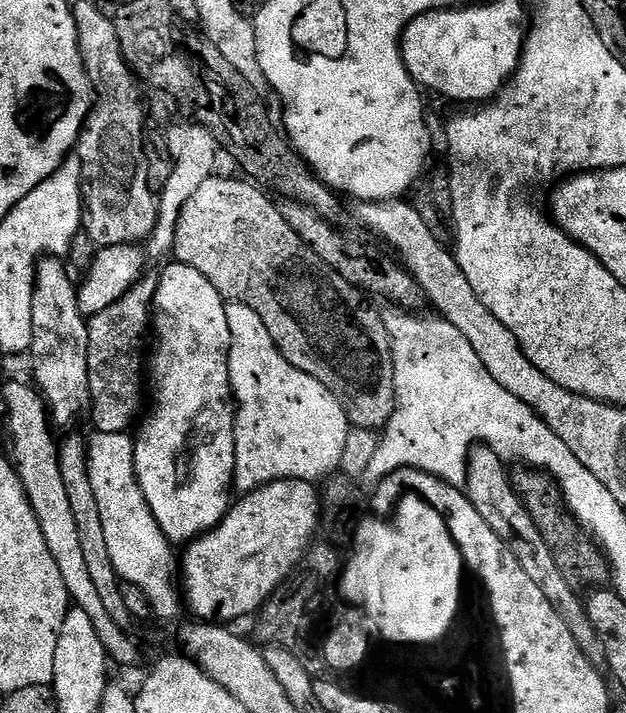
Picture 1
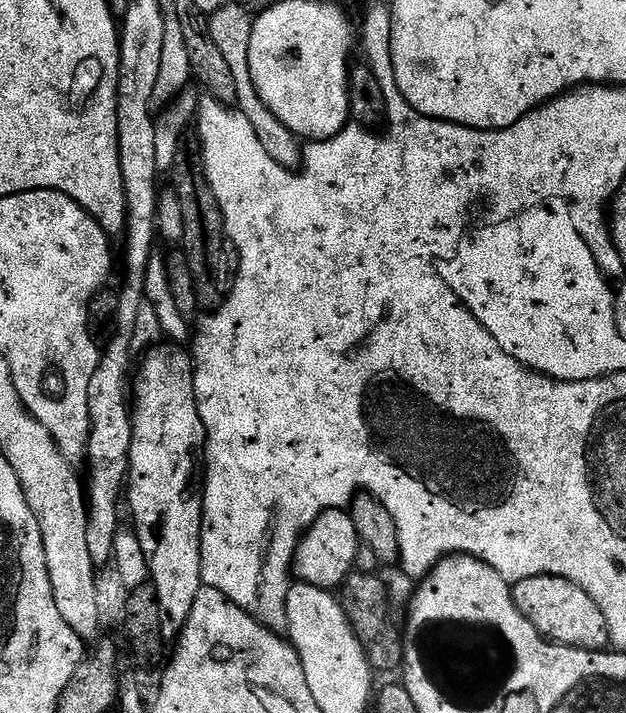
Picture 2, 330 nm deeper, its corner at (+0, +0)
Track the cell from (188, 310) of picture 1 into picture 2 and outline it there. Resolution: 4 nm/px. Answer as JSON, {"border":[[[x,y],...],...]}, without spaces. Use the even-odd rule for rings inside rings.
{"border":[[[168,346],[172,348],[156,348],[144,361],[139,361],[138,371],[134,376],[134,407],[132,408],[132,445],[130,446],[130,458],[128,459],[128,478],[126,481],[126,508],[132,511],[131,523],[140,549],[144,555],[144,561],[148,567],[150,582],[156,588],[158,594],[158,606],[162,610],[162,638],[166,642],[175,642],[180,638],[180,632],[186,626],[190,618],[190,610],[194,610],[194,598],[198,598],[200,589],[204,587],[202,582],[202,526],[204,525],[204,473],[202,461],[206,456],[206,433],[204,423],[200,417],[201,401],[196,400],[196,383],[198,377],[194,371],[194,361],[183,347]]]}

